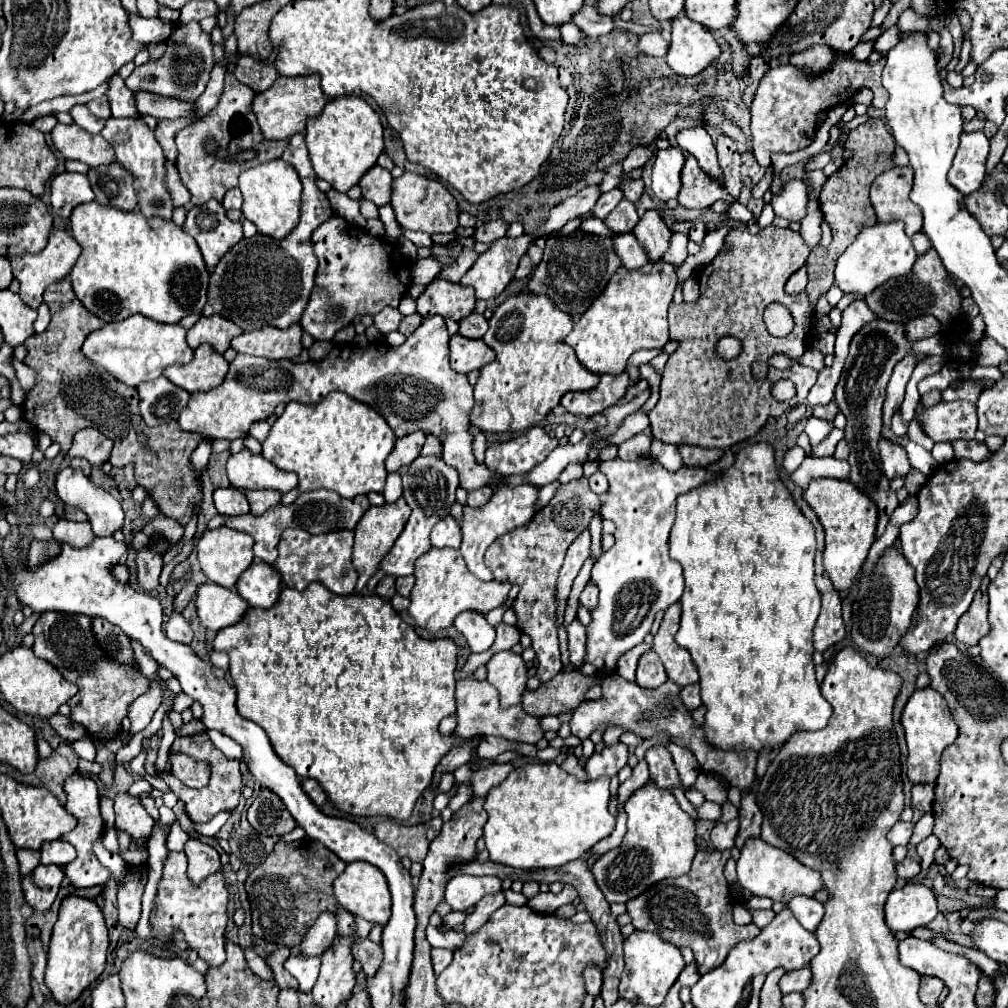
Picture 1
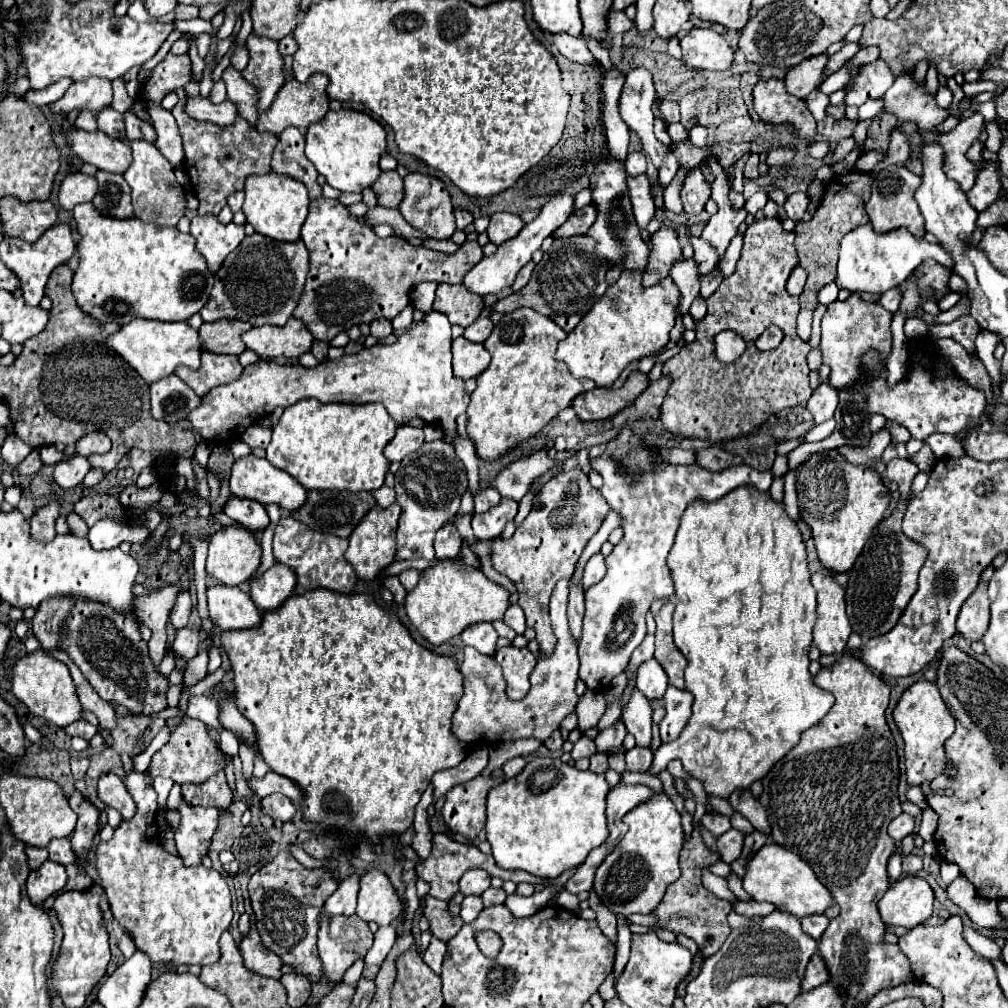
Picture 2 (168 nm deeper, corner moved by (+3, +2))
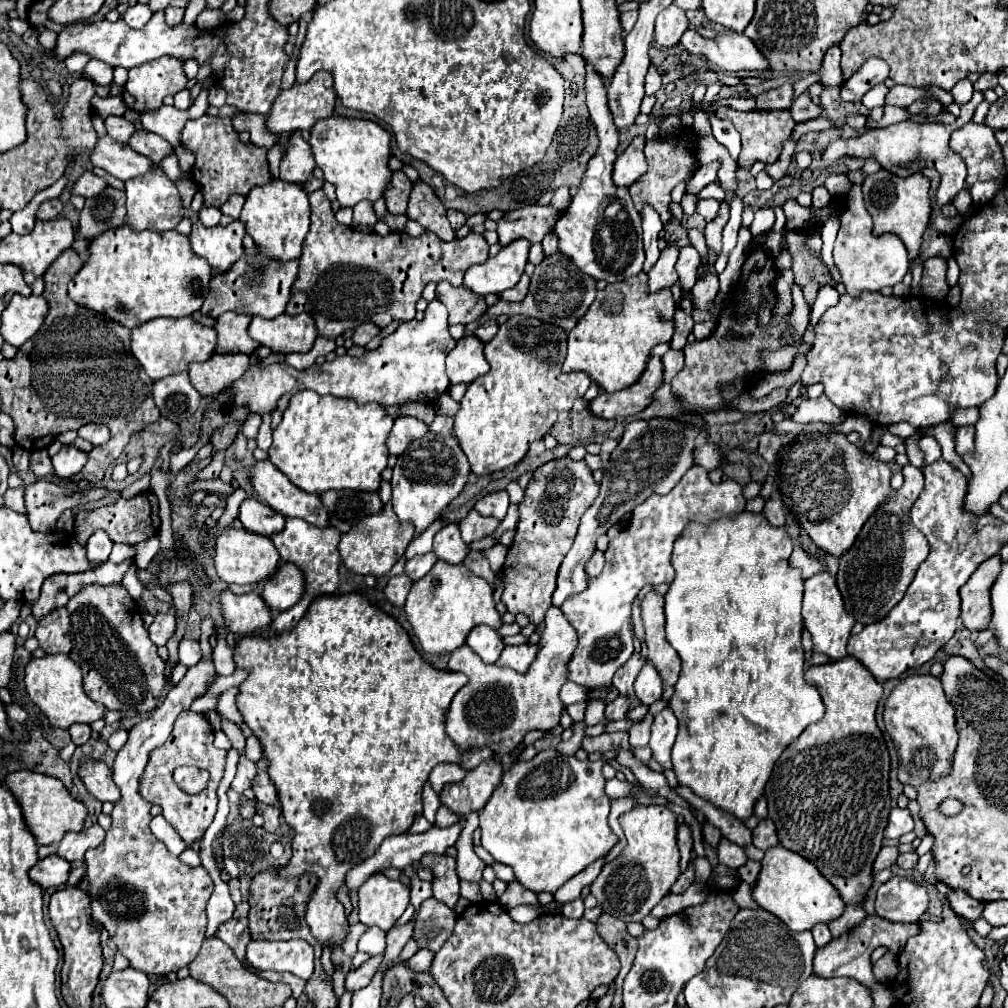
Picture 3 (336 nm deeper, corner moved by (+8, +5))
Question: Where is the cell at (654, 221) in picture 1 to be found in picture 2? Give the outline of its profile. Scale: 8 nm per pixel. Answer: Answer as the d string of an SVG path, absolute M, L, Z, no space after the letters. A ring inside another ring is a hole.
M661 227L647 241L649 245L649 261L643 275L643 285L655 285L661 277L669 275L669 269L677 257L681 257L681 245L677 241L677 233L671 227Z

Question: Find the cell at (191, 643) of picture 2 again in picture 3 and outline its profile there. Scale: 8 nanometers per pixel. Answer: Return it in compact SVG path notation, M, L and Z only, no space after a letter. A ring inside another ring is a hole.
M182 640L180 646L178 646L178 656L180 656L180 662L184 666L194 666L196 662L202 660L202 650L200 650L200 644L196 640Z

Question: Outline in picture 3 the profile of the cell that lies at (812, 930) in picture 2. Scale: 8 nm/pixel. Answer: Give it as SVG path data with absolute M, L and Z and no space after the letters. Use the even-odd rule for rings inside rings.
M814 926L814 928L812 928L812 934L814 934L814 942L816 942L818 948L826 946L826 944L832 940L832 934L830 934L828 926Z

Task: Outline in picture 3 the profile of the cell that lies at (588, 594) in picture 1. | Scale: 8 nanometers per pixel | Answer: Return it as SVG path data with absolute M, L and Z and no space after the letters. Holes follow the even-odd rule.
M596 550L592 554L592 558L586 562L586 574L588 576L598 576L602 572L602 566L604 566L604 554L600 550Z

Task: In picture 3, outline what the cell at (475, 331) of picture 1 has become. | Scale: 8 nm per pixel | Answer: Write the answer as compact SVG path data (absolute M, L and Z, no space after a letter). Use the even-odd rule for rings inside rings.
M490 318L490 320L486 320L486 322L474 332L474 336L480 338L480 340L486 344L486 342L490 342L490 340L496 336L496 332L498 332L498 322L496 322L496 318Z

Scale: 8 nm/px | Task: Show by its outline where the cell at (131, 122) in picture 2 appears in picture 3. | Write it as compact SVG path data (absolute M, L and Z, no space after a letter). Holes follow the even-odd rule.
M138 130L138 132L130 138L128 144L130 144L136 152L152 158L154 162L160 162L162 158L166 158L166 156L170 156L170 154L174 152L174 148L172 148L162 136L152 134L152 132L148 132L148 130Z

